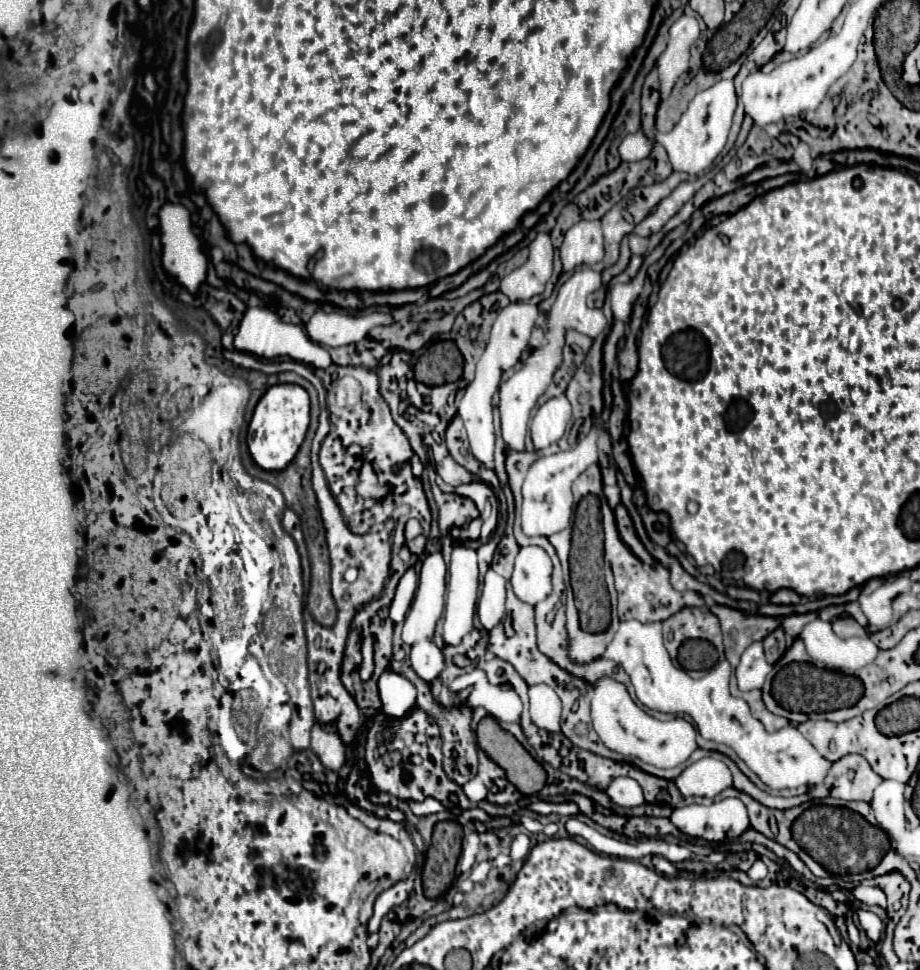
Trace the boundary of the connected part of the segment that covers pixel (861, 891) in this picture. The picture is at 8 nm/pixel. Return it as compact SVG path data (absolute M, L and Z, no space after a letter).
M859 885L856 887L852 893L855 898L868 906L877 905L884 910L887 909L887 898L885 893L876 887L868 887L864 885Z

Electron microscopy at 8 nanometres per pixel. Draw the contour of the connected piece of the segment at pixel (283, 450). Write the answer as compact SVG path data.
M275 384L271 386L255 406L247 444L253 460L263 470L283 470L297 454L305 432L309 428L309 394L297 384Z

